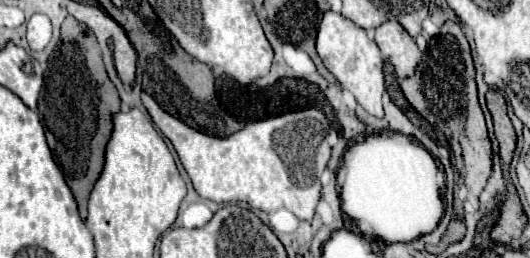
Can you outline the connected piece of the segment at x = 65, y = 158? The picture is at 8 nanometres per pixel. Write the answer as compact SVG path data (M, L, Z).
M67 16L61 26L61 40L49 60L39 114L45 126L47 144L57 156L83 220L87 218L89 194L103 170L105 146L113 132L113 114L119 110L121 100L117 88L105 72L95 34L73 16Z

